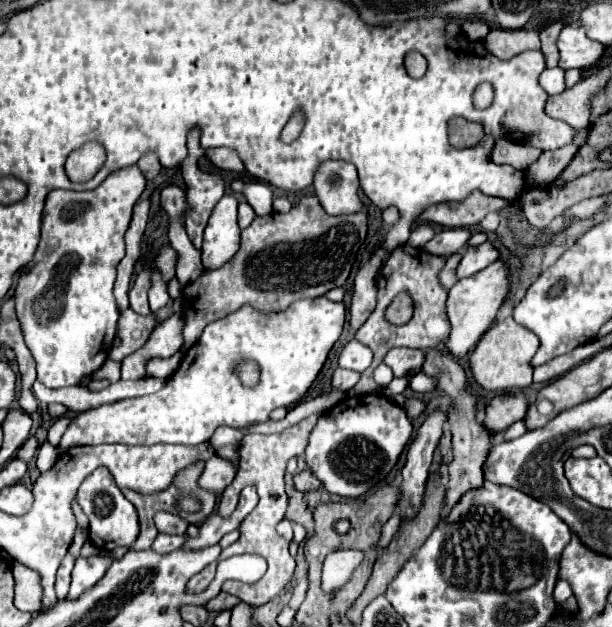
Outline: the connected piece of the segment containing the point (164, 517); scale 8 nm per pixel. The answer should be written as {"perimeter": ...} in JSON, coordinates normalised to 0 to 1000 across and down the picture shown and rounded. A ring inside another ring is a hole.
{"perimeter":[[[258,817],[252,823],[252,833],[255,833],[258,848],[268,848],[268,852],[301,855],[304,842],[307,842],[307,836],[291,820],[278,820],[278,817]]]}

